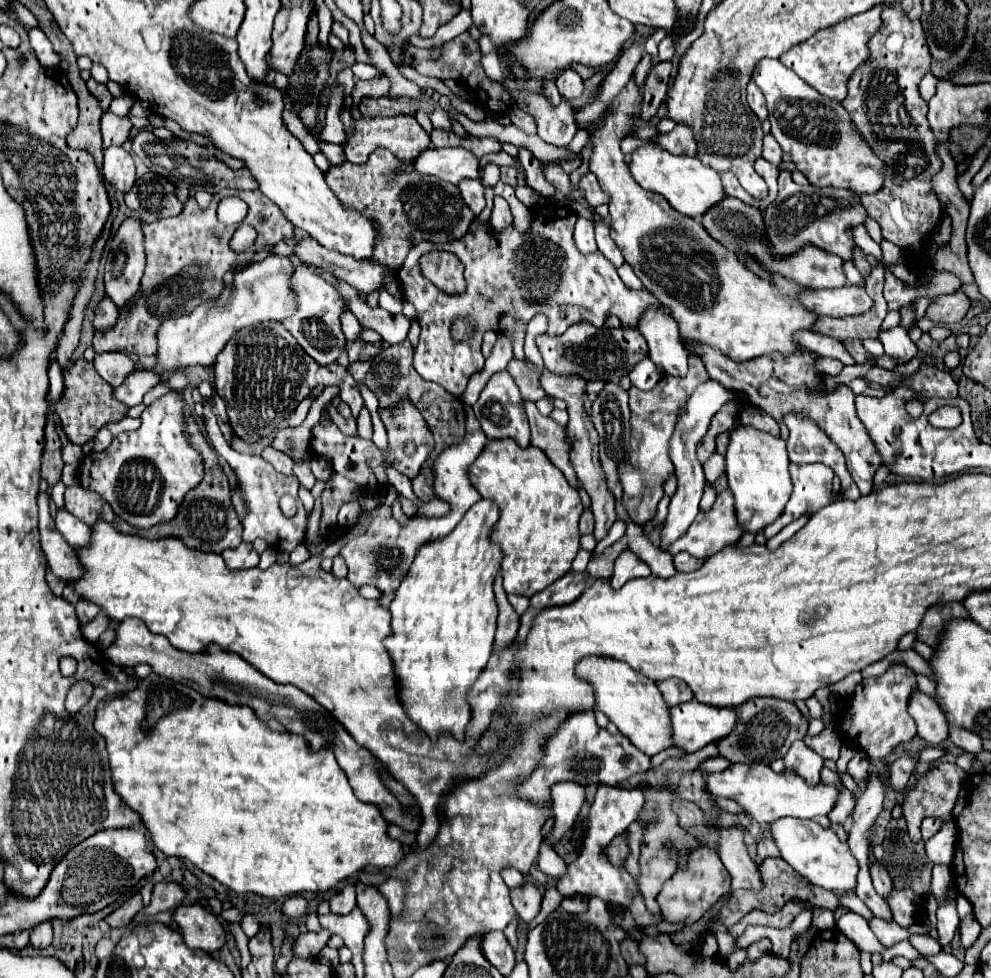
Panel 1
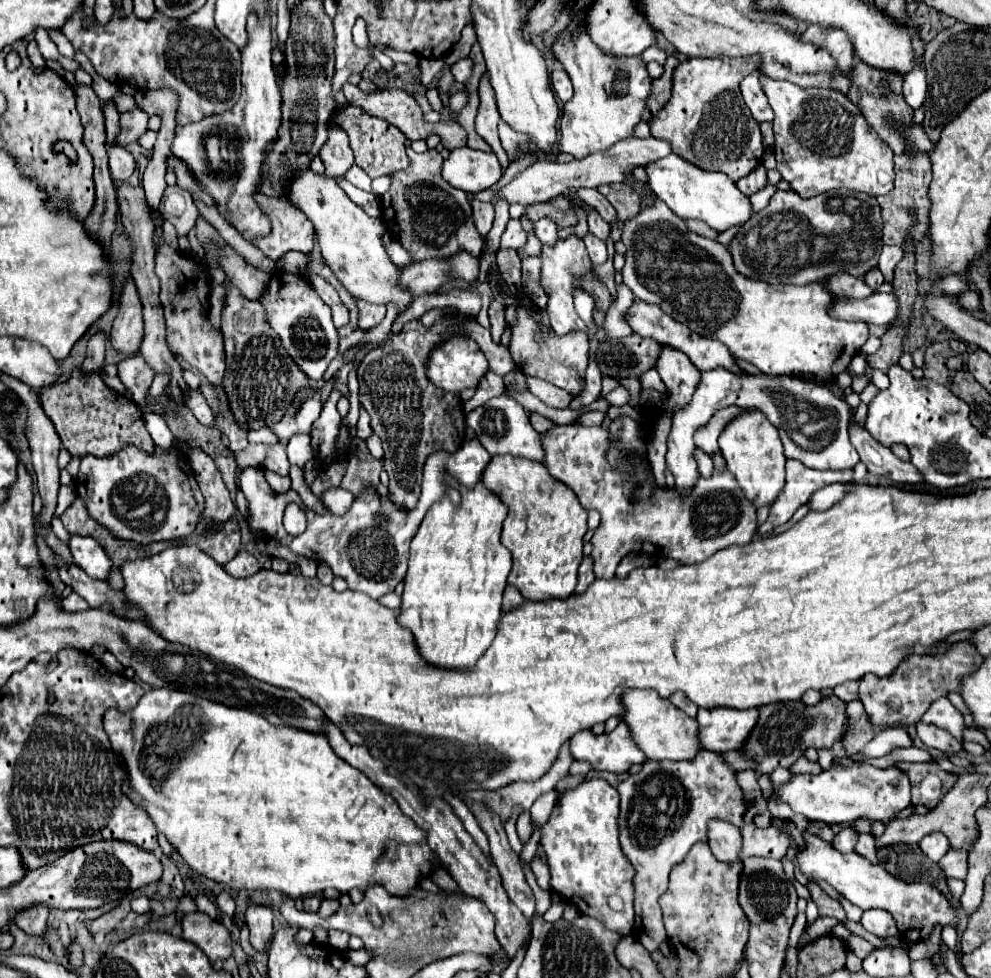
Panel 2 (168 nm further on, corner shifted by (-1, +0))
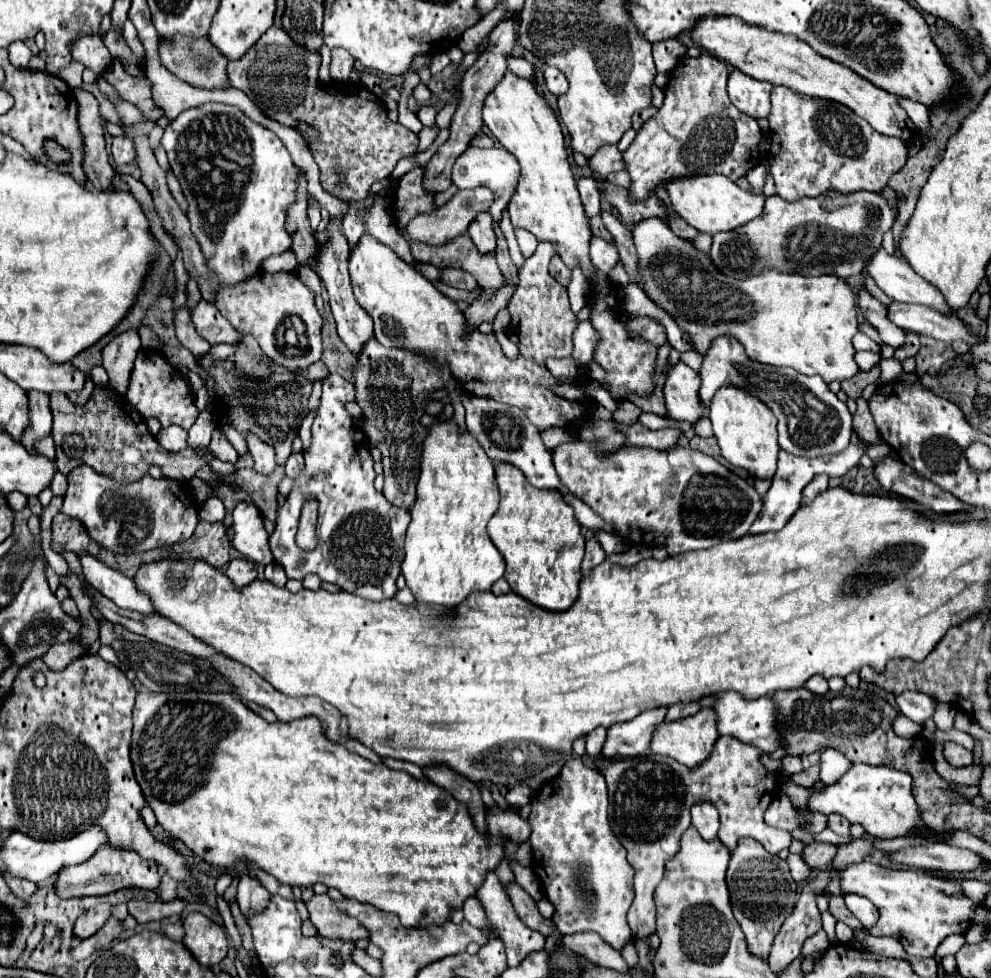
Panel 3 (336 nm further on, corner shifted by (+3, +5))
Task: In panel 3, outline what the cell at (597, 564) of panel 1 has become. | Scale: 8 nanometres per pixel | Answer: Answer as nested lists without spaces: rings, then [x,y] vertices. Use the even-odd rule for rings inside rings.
[[[570,440],[558,446],[552,452],[552,458],[562,484],[566,484],[576,498],[588,504],[606,522],[614,522],[616,536],[644,544],[656,542],[664,546],[670,556],[688,550],[712,548],[722,540],[738,540],[748,534],[748,528],[762,510],[762,496],[750,480],[736,476],[712,456],[692,448],[672,446],[668,450],[652,450],[622,446],[616,456],[602,456],[594,446],[582,440]]]

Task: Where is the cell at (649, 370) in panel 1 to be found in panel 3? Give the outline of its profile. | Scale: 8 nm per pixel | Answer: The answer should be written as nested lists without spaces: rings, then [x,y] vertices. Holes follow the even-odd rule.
[[[718,336],[712,340],[699,370],[701,376],[700,398],[704,410],[708,410],[714,392],[724,384],[734,384],[750,394],[758,396],[778,418],[778,442],[780,448],[796,456],[826,456],[838,454],[850,444],[852,414],[846,404],[828,390],[828,384],[820,376],[802,376],[792,368],[764,366],[750,360],[744,346],[734,336]]]

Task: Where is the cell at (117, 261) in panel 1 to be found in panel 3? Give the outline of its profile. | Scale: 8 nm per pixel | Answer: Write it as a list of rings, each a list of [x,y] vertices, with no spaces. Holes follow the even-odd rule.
[[[130,330],[126,334],[112,338],[110,344],[102,350],[102,358],[104,358],[102,366],[110,376],[108,386],[122,396],[128,390],[130,374],[132,374],[132,366],[138,350],[140,350],[140,336],[136,330]]]

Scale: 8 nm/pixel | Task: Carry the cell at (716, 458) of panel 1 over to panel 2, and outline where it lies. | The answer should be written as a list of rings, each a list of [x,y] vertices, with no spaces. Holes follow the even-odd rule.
[[[706,425],[706,429],[702,429],[702,431],[698,431],[696,433],[696,445],[700,445],[700,449],[704,451],[704,453],[708,453],[708,455],[714,455],[714,453],[718,453],[720,449],[718,449],[718,437],[720,437],[720,431],[722,427],[716,427],[716,425]]]

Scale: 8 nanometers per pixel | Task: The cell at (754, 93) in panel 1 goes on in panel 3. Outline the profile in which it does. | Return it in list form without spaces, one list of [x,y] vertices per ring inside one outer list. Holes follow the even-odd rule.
[[[732,70],[728,78],[728,94],[732,104],[754,118],[764,118],[770,114],[772,88],[774,86],[770,82],[754,80],[740,70]]]

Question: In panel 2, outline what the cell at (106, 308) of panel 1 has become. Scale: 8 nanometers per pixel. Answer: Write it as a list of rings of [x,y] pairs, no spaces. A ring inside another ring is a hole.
[[[102,331],[94,333],[88,341],[88,349],[86,349],[86,359],[82,363],[84,367],[84,373],[90,373],[90,371],[100,371],[102,363],[104,363],[104,343],[106,343],[106,335]]]

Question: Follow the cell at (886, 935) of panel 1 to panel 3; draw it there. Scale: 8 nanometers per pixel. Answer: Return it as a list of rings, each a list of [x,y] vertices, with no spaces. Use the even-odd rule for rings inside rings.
[[[846,894],[844,898],[846,898],[848,910],[864,924],[866,930],[876,924],[876,920],[878,920],[878,910],[874,908],[874,904],[872,904],[870,900],[866,900],[864,896],[858,896],[858,894]]]

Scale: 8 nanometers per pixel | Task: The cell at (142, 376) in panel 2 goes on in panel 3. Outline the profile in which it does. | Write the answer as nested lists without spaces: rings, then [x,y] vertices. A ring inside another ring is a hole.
[[[150,350],[138,352],[136,364],[132,370],[132,378],[130,378],[130,388],[126,392],[126,400],[142,416],[156,416],[160,420],[162,428],[176,424],[176,426],[188,430],[198,416],[198,408],[194,406],[192,390],[190,390],[188,382],[184,380],[182,372],[178,368],[174,368],[172,364],[168,364],[158,350],[156,352],[150,352]]]

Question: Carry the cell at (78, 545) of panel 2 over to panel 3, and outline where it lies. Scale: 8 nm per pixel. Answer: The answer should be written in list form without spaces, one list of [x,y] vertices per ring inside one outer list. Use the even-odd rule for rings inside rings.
[[[80,556],[84,576],[86,580],[106,598],[110,598],[114,604],[118,604],[124,610],[134,610],[142,616],[158,614],[156,608],[150,602],[150,596],[136,588],[136,582],[128,576],[122,576],[118,570],[106,568],[100,560],[94,560],[94,556]]]

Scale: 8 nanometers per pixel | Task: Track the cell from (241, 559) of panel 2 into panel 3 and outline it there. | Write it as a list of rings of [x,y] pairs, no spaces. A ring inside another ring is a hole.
[[[236,558],[228,564],[226,576],[232,580],[236,590],[242,590],[244,586],[248,586],[250,582],[256,580],[256,564],[246,558]]]

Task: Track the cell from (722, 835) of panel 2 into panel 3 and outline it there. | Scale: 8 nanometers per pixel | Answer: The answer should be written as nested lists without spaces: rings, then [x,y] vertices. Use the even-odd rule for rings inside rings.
[[[698,802],[690,808],[692,814],[692,826],[700,832],[704,840],[714,840],[720,828],[718,810],[710,802]]]

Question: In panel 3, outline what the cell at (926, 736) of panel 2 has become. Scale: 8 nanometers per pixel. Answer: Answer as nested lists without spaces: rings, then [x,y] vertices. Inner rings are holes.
[[[948,742],[948,744],[944,746],[944,756],[946,756],[946,760],[948,760],[954,768],[964,768],[964,766],[974,764],[972,752],[968,752],[964,746],[954,744],[954,742]]]

